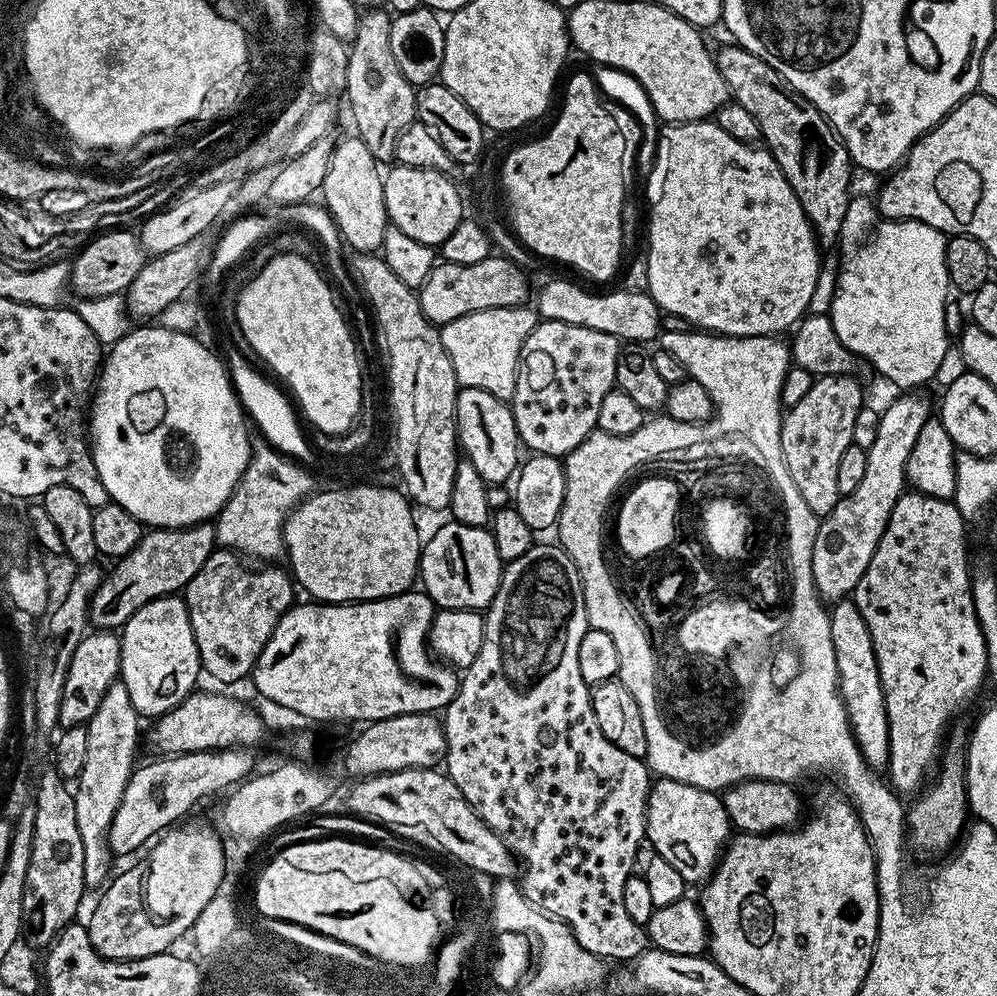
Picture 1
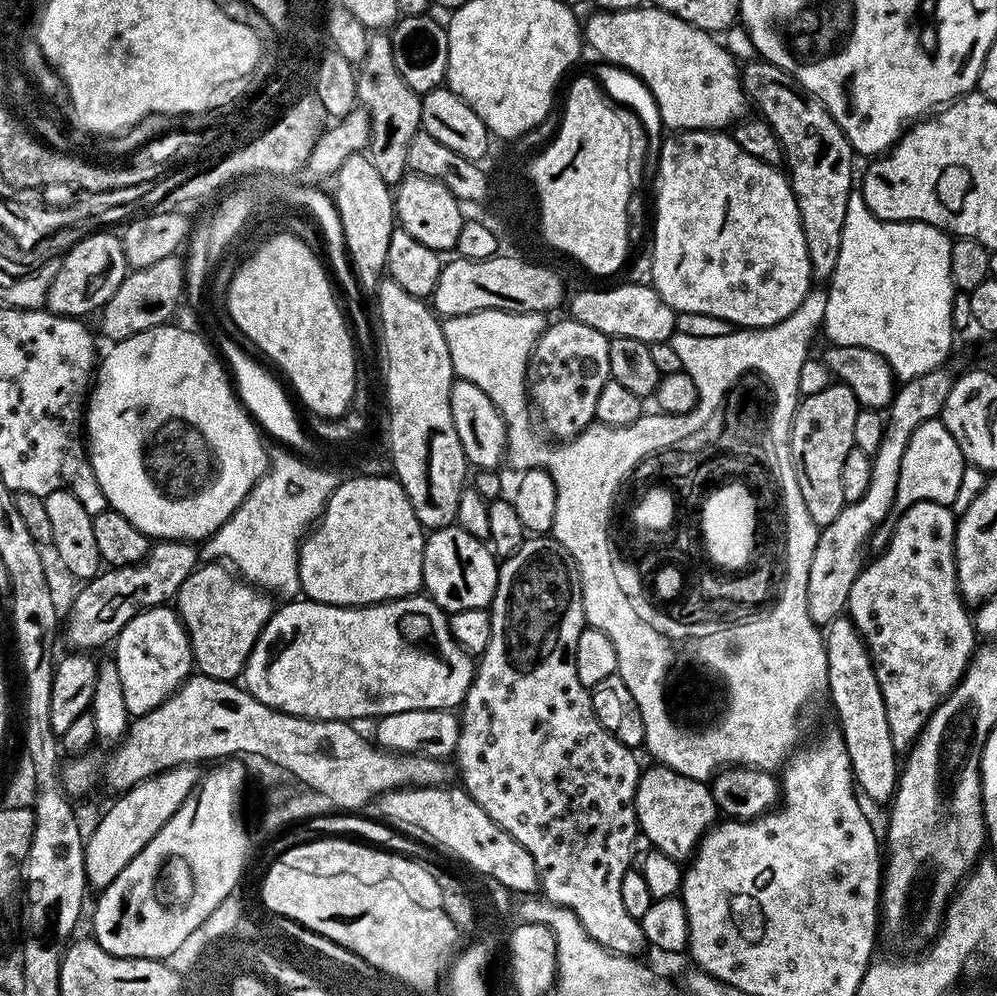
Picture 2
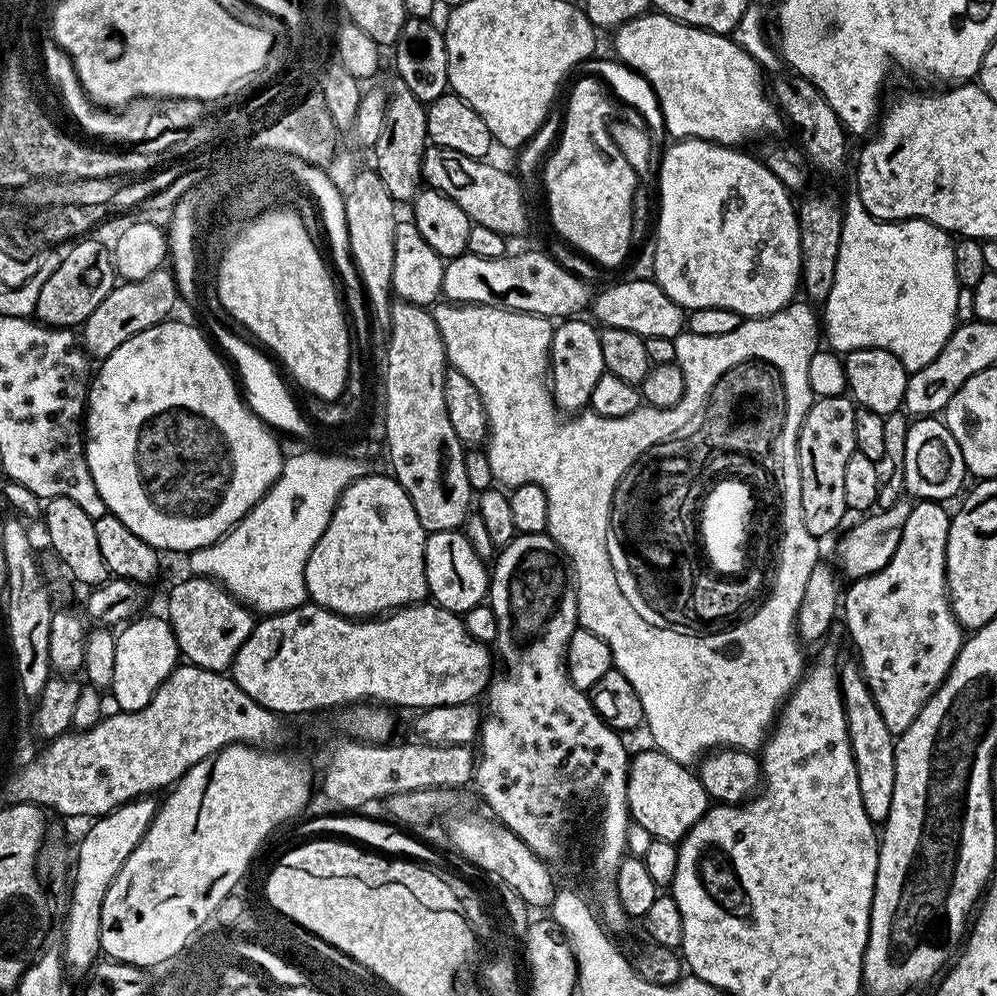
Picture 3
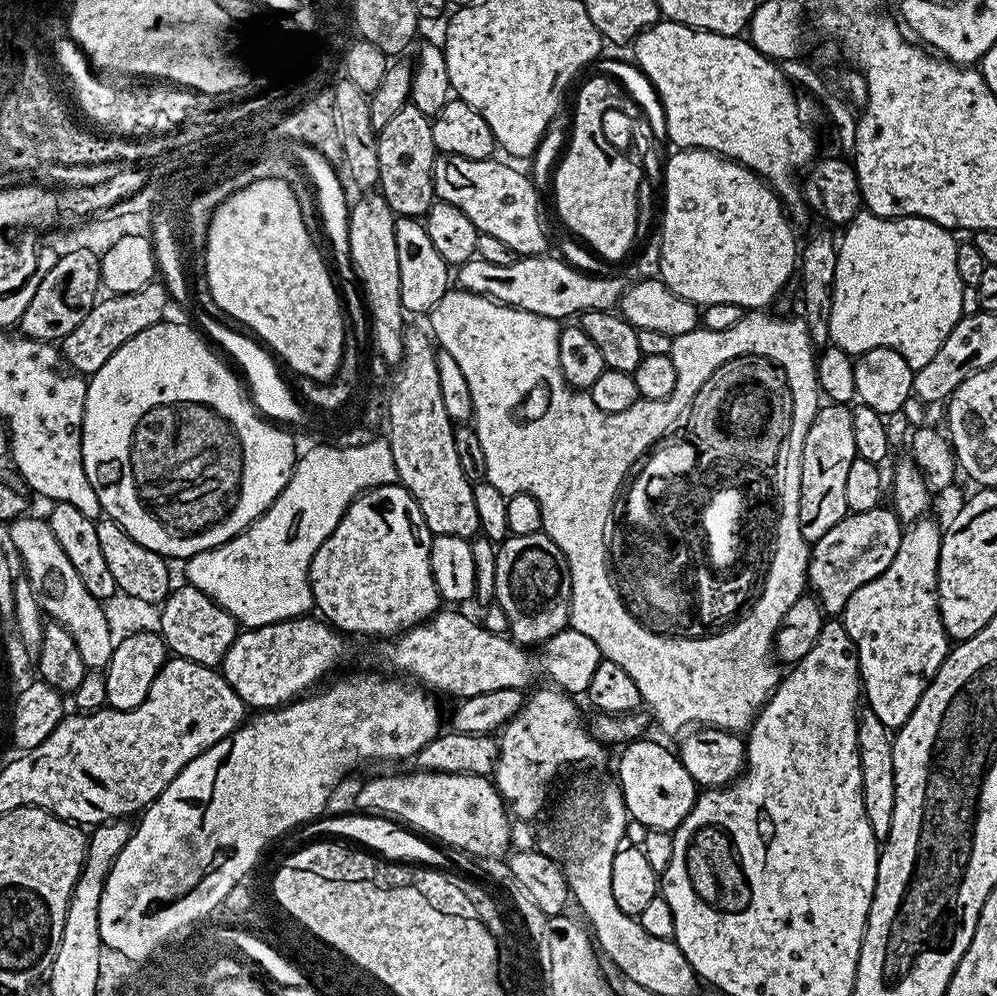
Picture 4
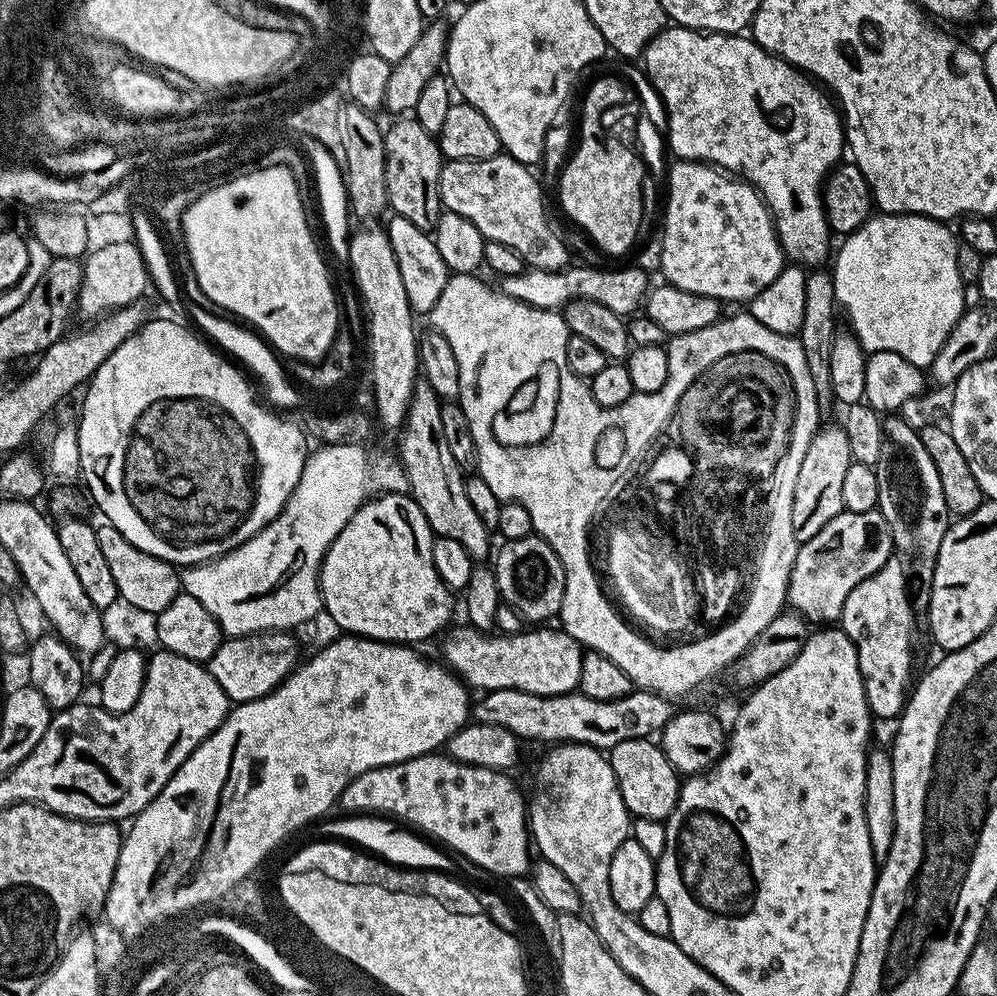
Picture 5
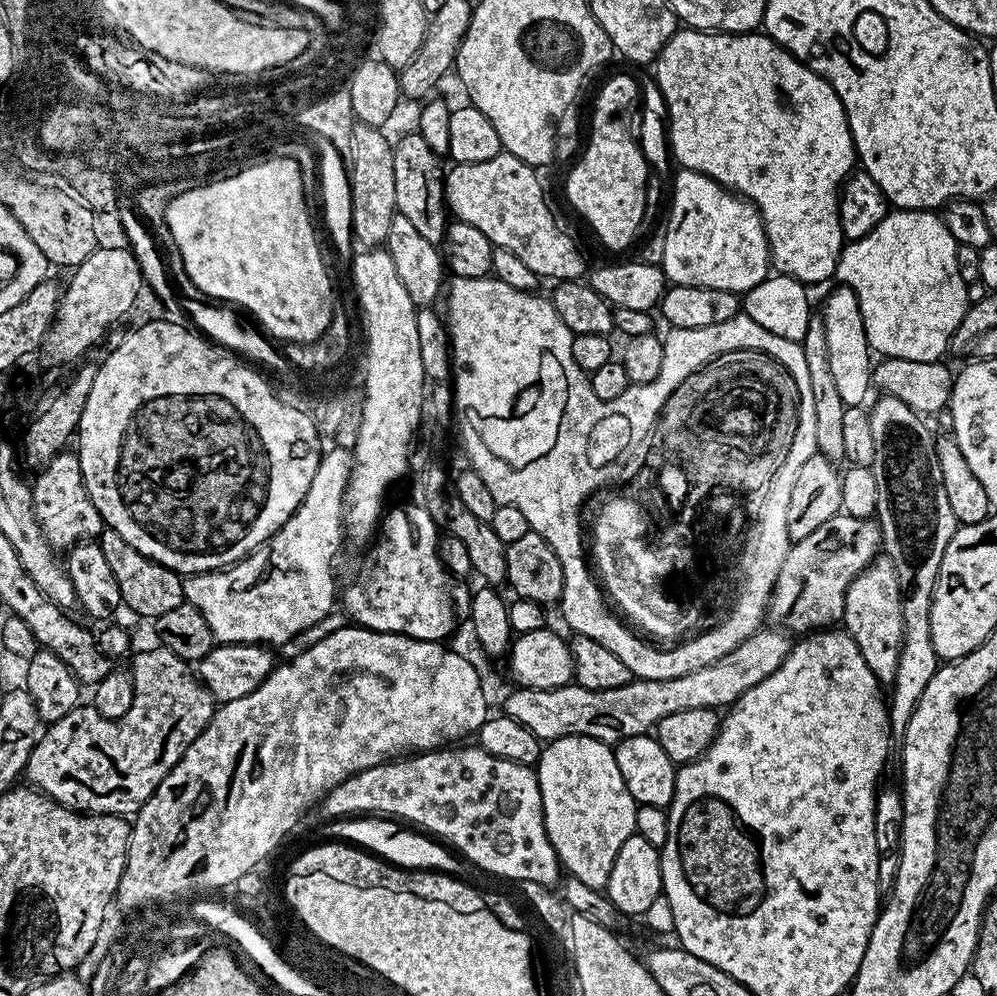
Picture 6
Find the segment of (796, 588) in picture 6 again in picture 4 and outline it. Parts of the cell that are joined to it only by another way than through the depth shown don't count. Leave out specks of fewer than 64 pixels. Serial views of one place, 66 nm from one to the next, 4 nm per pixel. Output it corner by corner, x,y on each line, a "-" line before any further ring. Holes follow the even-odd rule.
881,506
865,512
849,512
838,526
830,526
822,538
815,540
808,554
806,584
825,613
843,613
846,602
850,602
850,594
854,594
858,586
866,586
866,582
878,578
878,574
894,562
901,535
900,517
891,507

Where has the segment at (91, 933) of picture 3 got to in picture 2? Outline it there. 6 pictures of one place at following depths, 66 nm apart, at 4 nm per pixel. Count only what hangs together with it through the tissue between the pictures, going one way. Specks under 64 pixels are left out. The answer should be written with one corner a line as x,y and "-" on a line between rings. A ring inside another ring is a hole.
190,764
180,768
171,768
160,772
157,776
138,782
133,788
115,797
116,801
100,816
100,821
87,833
84,842
84,866
88,887
92,890
102,890
126,870
126,866
142,851
146,842
170,822
174,810
186,802
186,798
198,783
197,769

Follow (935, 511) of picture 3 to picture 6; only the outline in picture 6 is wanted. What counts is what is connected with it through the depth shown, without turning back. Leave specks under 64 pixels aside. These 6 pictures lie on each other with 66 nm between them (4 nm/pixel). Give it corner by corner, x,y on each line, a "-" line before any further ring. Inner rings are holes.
877,555
850,582
846,590
842,628
854,638
858,650
862,650
862,658
866,658
866,666
870,666
881,685
891,685
898,664
900,644
904,640
904,627
898,574
894,570
894,562
890,562
888,556

